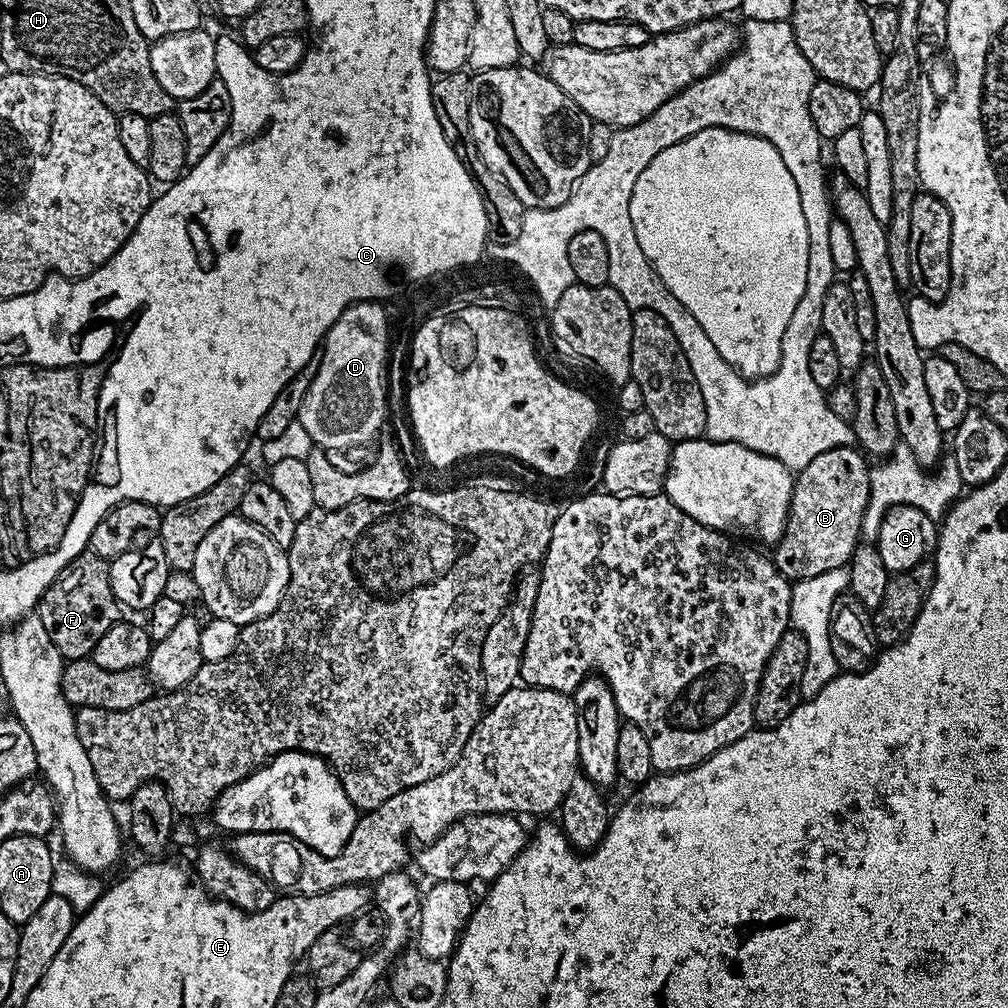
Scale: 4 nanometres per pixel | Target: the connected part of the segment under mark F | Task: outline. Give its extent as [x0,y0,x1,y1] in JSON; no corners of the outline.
[40,550,122,661]

